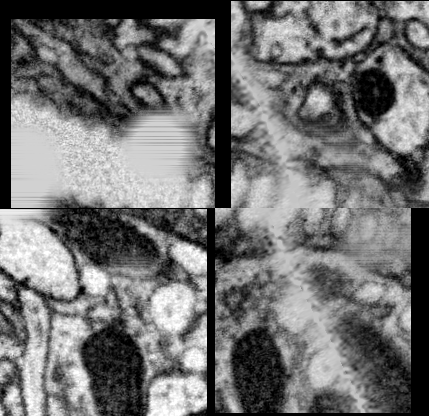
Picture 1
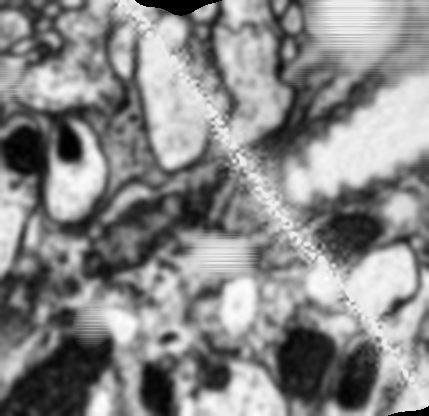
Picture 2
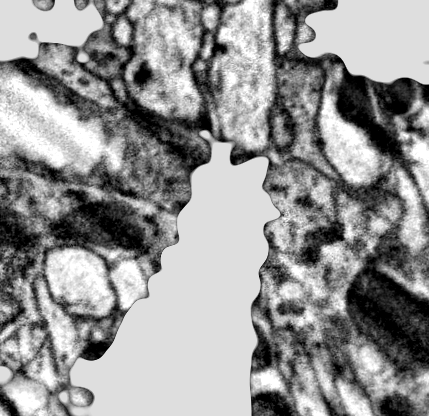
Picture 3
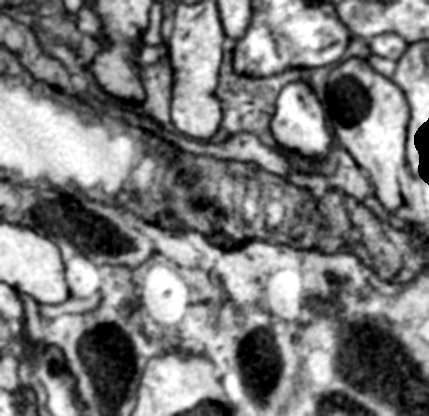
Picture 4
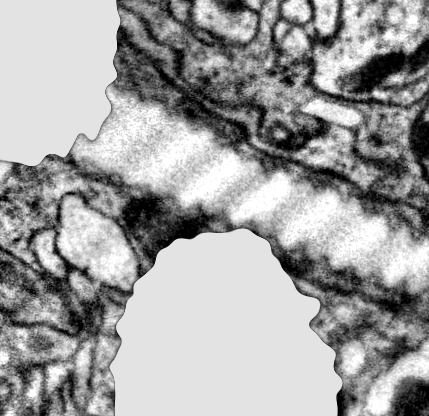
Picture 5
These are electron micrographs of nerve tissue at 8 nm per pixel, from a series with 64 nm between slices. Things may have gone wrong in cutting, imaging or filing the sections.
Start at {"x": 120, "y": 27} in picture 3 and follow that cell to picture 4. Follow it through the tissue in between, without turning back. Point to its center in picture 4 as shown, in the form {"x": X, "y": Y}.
{"x": 88, "y": 23}

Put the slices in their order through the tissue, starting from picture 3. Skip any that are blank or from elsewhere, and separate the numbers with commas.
3, 2, 4, 1, 5

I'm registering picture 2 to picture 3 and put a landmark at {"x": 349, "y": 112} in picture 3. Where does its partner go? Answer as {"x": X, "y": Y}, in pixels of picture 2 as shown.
{"x": 73, "y": 158}

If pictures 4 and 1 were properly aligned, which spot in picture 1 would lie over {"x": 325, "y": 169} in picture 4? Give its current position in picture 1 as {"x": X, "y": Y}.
{"x": 350, "y": 157}

